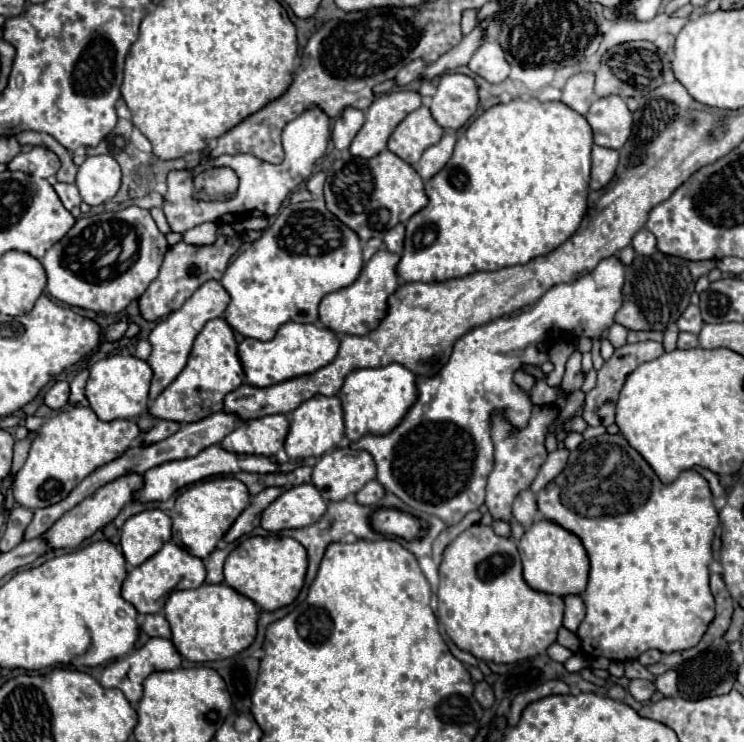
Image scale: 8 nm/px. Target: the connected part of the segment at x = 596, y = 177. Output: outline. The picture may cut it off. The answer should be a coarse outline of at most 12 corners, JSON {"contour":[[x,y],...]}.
{"contour":[[593,145],[593,191],[613,179],[619,151]]}

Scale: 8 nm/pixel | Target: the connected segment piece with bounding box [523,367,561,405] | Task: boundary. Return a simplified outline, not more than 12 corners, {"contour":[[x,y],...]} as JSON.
{"contour":[[525,367],[523,371],[539,377],[533,403],[549,405],[557,399],[561,389],[545,383],[545,373],[539,367]]}

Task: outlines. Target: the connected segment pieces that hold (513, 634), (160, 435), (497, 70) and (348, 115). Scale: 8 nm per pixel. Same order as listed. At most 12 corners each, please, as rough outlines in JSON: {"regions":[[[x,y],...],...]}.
{"regions":[[[471,525],[439,565],[439,621],[477,659],[557,639],[509,537]],[[159,421],[143,433],[141,443],[153,445],[179,431],[175,421]],[[485,41],[467,65],[489,83],[509,75],[497,41]],[[353,107],[333,123],[333,145],[349,149],[363,127],[363,111]]]}

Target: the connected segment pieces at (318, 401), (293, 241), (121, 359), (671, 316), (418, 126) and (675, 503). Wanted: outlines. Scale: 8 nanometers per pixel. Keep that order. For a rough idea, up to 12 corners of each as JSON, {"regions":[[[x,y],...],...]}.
{"regions":[[[339,397],[289,415],[289,459],[321,457],[345,435]],[[323,199],[285,205],[227,267],[225,321],[271,341],[361,269]],[[131,355],[89,369],[101,421],[147,411],[153,371]],[[665,253],[625,269],[619,323],[631,331],[673,325],[715,261]],[[423,105],[389,137],[387,149],[415,165],[443,129]],[[623,439],[537,493],[591,561],[587,655],[691,649],[719,525]]]}

